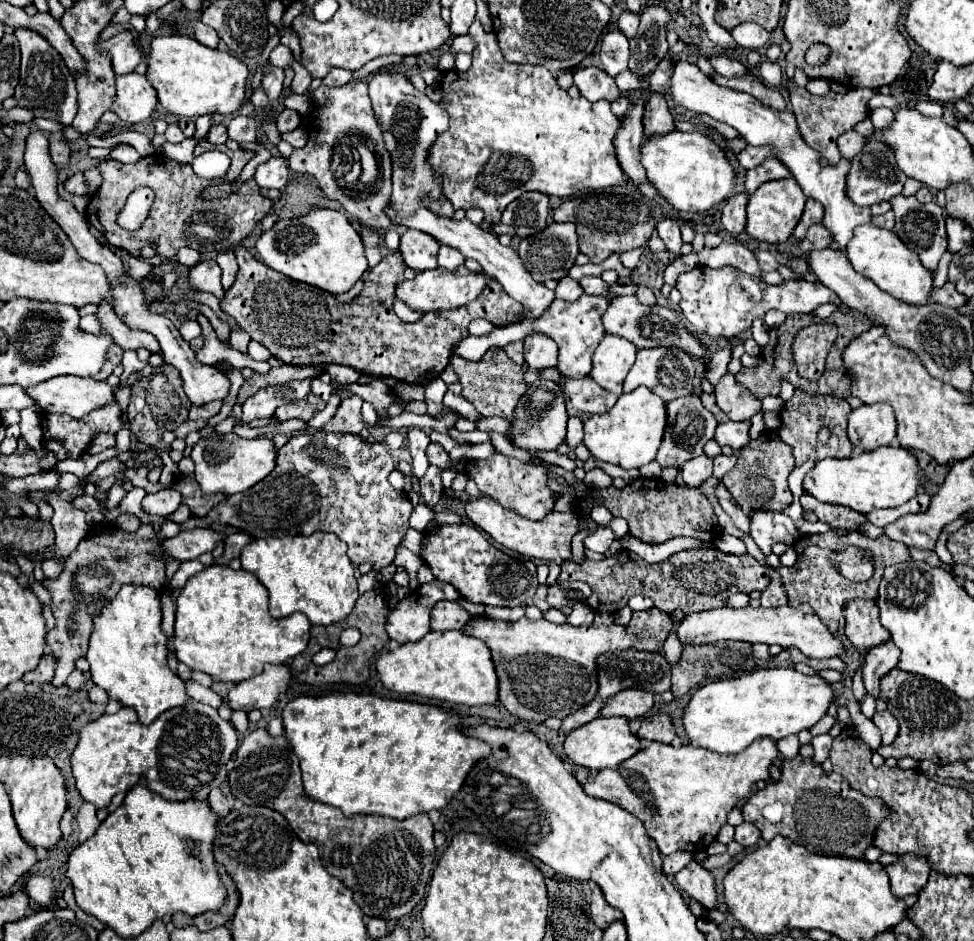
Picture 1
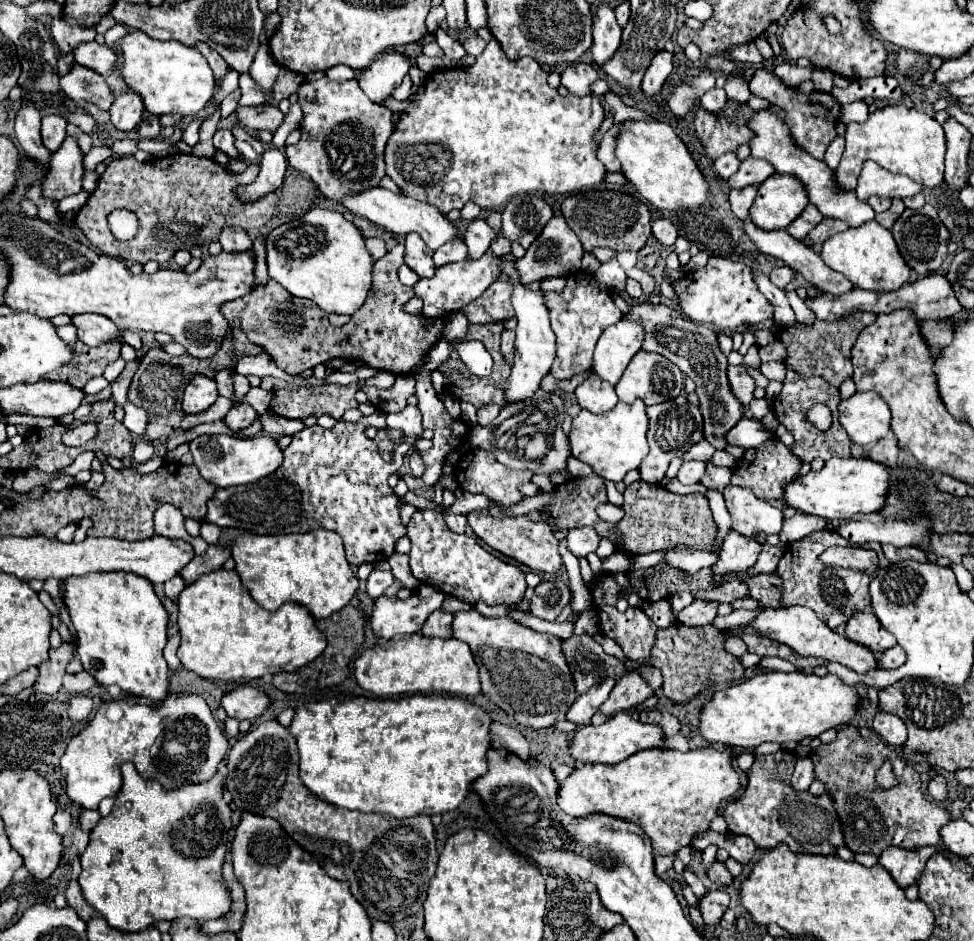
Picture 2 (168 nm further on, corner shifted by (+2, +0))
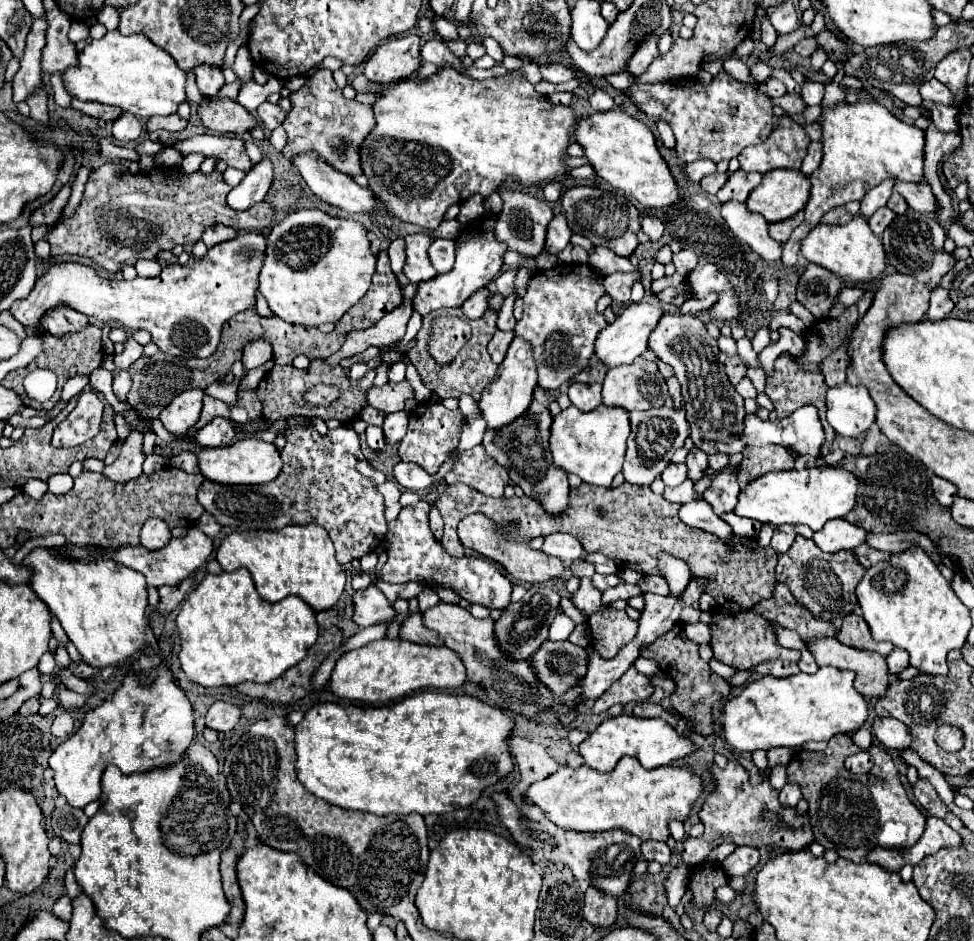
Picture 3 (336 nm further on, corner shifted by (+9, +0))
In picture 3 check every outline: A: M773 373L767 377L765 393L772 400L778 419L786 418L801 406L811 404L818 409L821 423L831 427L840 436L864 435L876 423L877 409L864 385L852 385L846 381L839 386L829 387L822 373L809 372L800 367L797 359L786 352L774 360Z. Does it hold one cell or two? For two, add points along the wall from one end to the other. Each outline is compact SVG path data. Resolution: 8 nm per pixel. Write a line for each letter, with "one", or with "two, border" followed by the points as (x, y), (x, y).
A: two, border (829, 387), (825, 391), (824, 416), (826, 423)

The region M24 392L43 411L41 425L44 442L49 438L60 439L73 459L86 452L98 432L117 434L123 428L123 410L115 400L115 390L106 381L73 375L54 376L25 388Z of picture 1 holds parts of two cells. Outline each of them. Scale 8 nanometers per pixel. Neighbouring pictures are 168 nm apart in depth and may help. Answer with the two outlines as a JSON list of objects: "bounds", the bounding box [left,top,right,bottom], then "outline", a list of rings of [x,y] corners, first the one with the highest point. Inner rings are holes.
[{"bounds":[24,375,115,419],"outline":[[[73,375],[54,376],[36,386],[29,386],[24,389],[27,396],[35,401],[47,415],[66,415],[71,419],[83,419],[91,411],[101,408],[104,404],[115,399],[115,390],[106,381],[97,381],[93,377],[79,377]]]},{"bounds":[42,400,123,458],"outline":[[[117,400],[104,404],[83,419],[71,419],[66,415],[42,415],[44,442],[49,438],[60,439],[71,458],[79,458],[98,432],[117,434],[123,428],[123,410]]]}]

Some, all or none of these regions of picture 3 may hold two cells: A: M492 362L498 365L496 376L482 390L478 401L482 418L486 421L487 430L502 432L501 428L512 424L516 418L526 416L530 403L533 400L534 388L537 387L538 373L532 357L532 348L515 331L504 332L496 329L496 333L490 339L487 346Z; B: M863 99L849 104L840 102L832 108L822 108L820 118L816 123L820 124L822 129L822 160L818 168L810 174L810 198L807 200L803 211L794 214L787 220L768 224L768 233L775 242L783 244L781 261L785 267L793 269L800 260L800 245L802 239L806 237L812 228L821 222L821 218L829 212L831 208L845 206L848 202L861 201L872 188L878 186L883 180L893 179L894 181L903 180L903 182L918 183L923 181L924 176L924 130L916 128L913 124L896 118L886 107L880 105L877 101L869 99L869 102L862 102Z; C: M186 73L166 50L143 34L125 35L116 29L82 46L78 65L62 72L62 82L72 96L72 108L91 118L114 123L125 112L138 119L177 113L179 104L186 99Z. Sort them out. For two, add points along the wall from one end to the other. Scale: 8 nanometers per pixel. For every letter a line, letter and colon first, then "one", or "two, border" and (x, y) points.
A: two, border (515, 336), (509, 343), (499, 365)
B: two, border (803, 211), (804, 218), (783, 243)
C: two, border (73, 99), (76, 97), (82, 101), (105, 103), (109, 106), (120, 107), (125, 111)

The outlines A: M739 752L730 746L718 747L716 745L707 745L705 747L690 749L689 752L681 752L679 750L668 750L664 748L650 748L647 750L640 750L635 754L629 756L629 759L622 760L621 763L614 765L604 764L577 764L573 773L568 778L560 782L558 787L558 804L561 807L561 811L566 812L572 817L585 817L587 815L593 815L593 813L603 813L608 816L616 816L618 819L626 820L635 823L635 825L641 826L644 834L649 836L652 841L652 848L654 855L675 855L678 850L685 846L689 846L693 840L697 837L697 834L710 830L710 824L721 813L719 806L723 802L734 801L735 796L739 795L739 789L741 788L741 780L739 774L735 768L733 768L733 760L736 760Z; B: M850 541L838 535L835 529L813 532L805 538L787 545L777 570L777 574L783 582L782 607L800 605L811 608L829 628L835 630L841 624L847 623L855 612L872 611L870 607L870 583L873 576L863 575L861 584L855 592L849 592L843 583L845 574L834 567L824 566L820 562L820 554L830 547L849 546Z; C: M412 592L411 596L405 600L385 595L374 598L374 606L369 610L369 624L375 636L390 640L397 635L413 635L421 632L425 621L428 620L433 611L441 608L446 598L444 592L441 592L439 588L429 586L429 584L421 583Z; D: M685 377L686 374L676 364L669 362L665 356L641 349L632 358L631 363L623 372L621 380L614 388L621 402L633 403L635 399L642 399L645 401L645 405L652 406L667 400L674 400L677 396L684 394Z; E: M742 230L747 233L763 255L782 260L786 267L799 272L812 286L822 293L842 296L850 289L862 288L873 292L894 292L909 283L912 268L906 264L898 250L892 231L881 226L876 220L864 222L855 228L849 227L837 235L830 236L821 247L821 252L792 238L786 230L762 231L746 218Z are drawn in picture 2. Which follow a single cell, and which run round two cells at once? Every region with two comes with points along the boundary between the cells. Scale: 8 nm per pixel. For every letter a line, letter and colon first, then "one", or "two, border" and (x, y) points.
A: one
B: one
C: one
D: one
E: two, border (820, 252), (819, 255), (825, 263), (856, 286)

